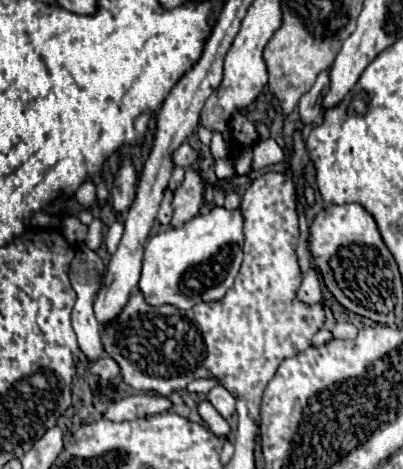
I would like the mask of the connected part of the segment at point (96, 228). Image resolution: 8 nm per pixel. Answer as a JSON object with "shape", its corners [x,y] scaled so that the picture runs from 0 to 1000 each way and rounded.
{"shape":[[[236,465],[231,473],[218,482],[216,507],[211,512],[213,525],[238,535],[253,518],[253,471],[248,465]]]}

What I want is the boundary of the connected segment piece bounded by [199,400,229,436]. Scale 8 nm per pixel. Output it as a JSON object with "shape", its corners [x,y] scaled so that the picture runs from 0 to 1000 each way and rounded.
{"shape":[[[519,853],[494,857],[494,883],[499,891],[514,900],[514,908],[524,913],[524,921],[533,921],[538,930],[563,930],[568,925],[568,904],[558,900],[558,891],[529,870],[529,861]]]}

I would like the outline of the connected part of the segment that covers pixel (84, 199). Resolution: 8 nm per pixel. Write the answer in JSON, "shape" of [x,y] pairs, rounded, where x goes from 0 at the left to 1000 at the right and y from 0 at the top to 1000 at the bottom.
{"shape":[[[228,384],[208,388],[189,407],[186,418],[194,431],[223,446],[238,431],[238,392]]]}

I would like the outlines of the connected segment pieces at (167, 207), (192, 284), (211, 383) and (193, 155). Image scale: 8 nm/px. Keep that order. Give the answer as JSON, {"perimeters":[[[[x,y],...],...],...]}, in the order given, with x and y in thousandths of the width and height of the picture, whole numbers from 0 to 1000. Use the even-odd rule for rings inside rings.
{"perimeters":[[[[414,401],[409,418],[404,418],[404,431],[400,431],[400,443],[395,443],[395,461],[390,461],[390,469],[400,473],[400,482],[419,482],[419,469],[424,469],[424,456],[429,456],[429,448],[424,448],[424,422],[429,422],[429,409]]],[[[529,439],[514,456],[484,461],[454,486],[419,486],[365,512],[345,618],[370,652],[424,648],[444,661],[474,661],[499,644],[538,644],[578,610],[603,554],[598,529],[598,452]]],[[[494,806],[494,810],[479,810],[464,832],[469,836],[489,836],[489,840],[514,840],[524,827],[533,827],[543,819],[538,806]]],[[[454,303],[454,307],[434,320],[434,328],[429,328],[429,350],[434,350],[434,354],[449,354],[449,358],[474,358],[489,341],[494,341],[489,324],[484,324],[464,303]]]]}

